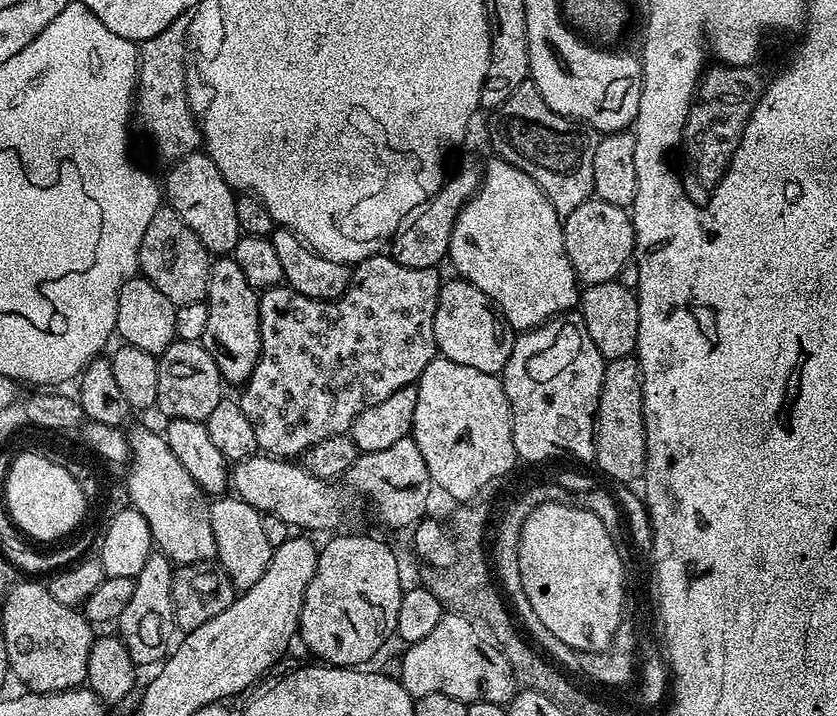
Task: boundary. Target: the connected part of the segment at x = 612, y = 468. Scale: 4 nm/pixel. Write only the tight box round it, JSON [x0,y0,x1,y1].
[596,355,646,484]

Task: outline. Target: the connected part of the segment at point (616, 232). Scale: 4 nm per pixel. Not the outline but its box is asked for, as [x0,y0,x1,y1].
[563,199,636,285]

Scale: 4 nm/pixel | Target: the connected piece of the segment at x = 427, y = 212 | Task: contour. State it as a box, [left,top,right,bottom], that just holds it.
[390,164,482,268]

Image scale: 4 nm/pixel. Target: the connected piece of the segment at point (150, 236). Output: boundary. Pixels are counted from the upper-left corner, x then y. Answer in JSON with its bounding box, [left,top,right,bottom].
[140,206,212,306]

